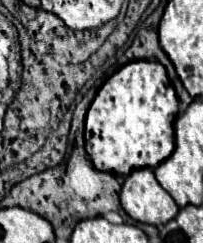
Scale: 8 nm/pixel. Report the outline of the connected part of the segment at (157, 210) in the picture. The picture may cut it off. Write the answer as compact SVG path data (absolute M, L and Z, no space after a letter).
M151 168L131 172L121 188L121 206L137 222L161 226L179 212L175 200L159 186Z

